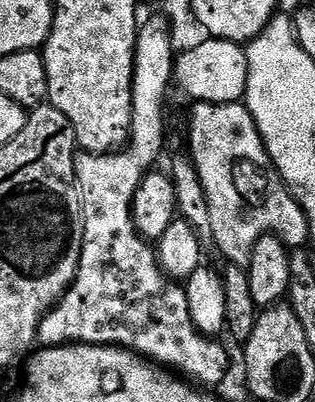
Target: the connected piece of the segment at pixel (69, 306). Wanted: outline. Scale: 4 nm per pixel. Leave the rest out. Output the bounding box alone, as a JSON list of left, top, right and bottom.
[38,16,229,386]

